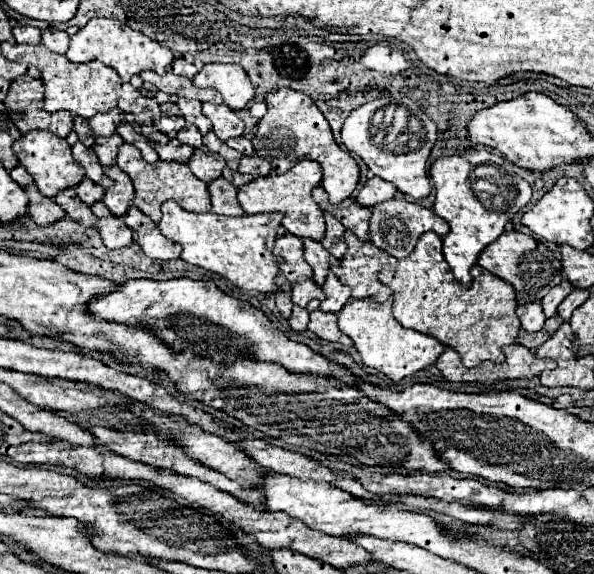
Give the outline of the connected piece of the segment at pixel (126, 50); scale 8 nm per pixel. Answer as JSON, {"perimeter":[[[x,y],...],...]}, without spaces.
{"perimeter":[[[90,19],[76,35],[70,37],[70,49],[66,57],[74,63],[86,63],[86,61],[98,59],[104,65],[116,69],[122,81],[130,81],[132,75],[146,69],[152,69],[158,75],[164,75],[166,67],[174,61],[174,55],[170,49],[162,47],[160,43],[148,39],[140,31],[134,31],[126,23],[120,23],[116,19]]]}

